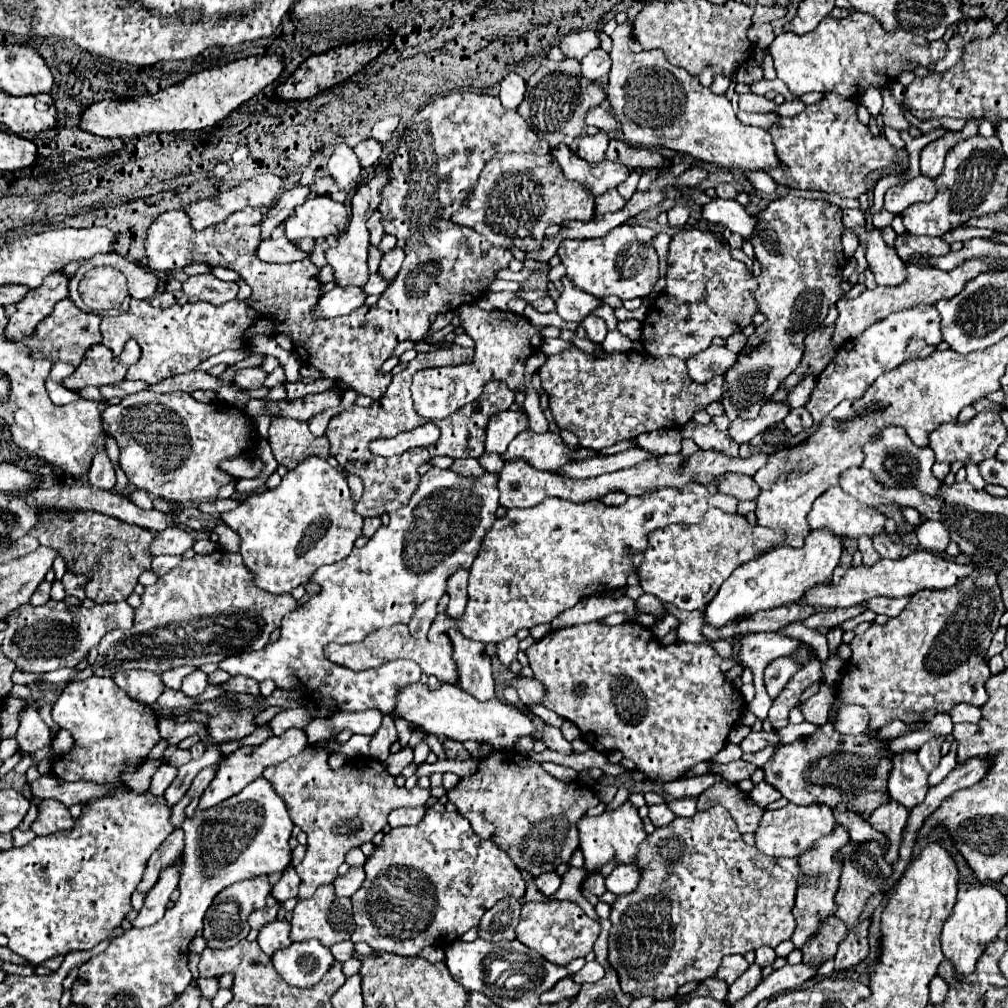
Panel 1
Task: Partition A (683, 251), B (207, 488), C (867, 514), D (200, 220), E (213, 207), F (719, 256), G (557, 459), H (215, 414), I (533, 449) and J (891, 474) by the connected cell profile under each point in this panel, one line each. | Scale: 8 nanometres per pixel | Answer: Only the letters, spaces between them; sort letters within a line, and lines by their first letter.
A F
B H
C
D E
G I
J

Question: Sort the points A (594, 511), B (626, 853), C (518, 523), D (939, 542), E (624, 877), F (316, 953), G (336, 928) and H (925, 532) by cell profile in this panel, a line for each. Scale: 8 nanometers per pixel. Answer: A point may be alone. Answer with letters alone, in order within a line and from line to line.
A C
B
D H
E
F
G

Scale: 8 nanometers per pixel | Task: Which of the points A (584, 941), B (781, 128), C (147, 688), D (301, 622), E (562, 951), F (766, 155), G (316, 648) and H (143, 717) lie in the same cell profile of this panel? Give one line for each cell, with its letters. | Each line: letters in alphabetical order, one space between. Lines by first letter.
A E
B
C
D G
F
H

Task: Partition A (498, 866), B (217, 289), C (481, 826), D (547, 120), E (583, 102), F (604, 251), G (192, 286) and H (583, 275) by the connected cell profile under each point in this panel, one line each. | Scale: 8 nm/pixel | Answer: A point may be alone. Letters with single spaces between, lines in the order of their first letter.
A
B G
C
D E
F H

